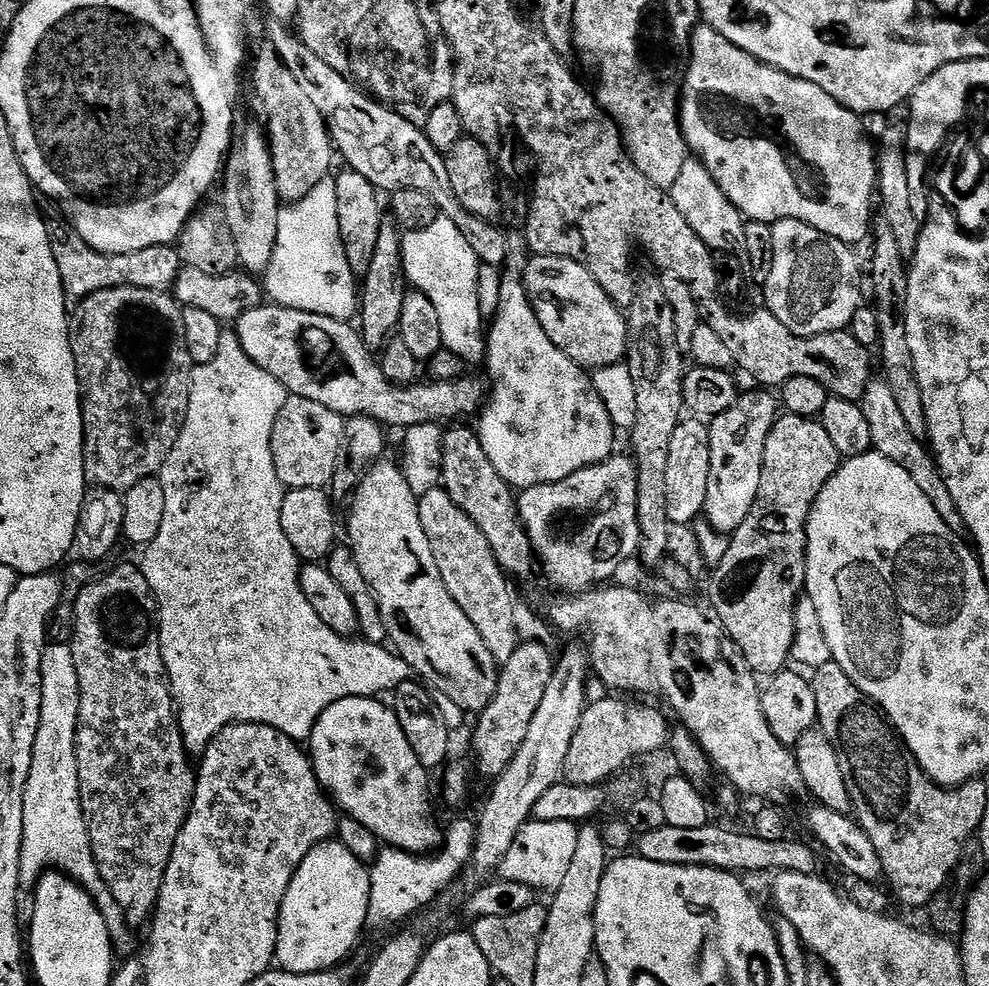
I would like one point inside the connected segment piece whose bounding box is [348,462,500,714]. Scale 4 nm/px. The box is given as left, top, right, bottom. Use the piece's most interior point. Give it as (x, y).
(428, 630)

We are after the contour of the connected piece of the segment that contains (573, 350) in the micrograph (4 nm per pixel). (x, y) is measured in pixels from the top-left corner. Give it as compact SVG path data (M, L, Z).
M533 255L522 272L524 289L542 330L550 342L558 346L578 367L585 370L609 368L628 355L628 318L621 308L602 290L602 286L578 262L561 256Z

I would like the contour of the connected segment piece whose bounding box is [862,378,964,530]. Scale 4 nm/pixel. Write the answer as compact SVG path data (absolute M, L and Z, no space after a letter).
M874 378L870 381L864 391L862 407L866 414L866 422L870 422L870 438L873 449L882 453L886 458L890 458L890 462L898 462L898 466L902 466L902 470L906 470L906 474L910 474L914 478L914 482L918 482L918 486L922 486L922 494L926 494L926 498L930 498L930 502L934 502L938 514L942 514L942 518L951 528L963 529L964 519L956 512L954 498L950 498L950 490L946 490L946 482L940 477L939 466L931 451L926 447L925 441L919 436L910 434L910 426L902 414L902 409L898 407L898 402L895 400L893 392L890 391L887 380Z

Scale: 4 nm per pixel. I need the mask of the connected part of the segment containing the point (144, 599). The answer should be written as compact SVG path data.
M124 564L113 572L105 574L101 580L93 584L85 583L77 596L74 596L76 606L76 633L72 635L72 653L76 667L76 687L78 689L78 726L76 727L76 757L78 758L78 782L80 783L80 805L84 811L84 821L90 834L92 853L96 859L98 870L106 882L108 892L114 894L123 910L127 923L147 925L151 921L156 903L160 901L160 891L166 878L166 870L170 866L170 858L174 854L174 846L178 842L178 834L192 812L192 803L196 797L197 769L190 759L184 745L184 732L180 728L180 717L176 707L176 699L172 697L172 683L166 670L166 662L160 649L160 618L158 601L152 594L152 588L146 582L143 571L132 564Z

